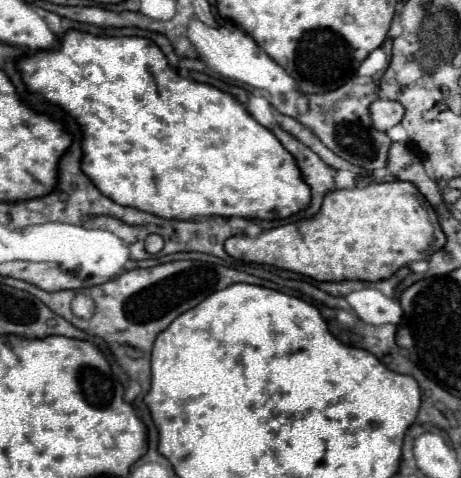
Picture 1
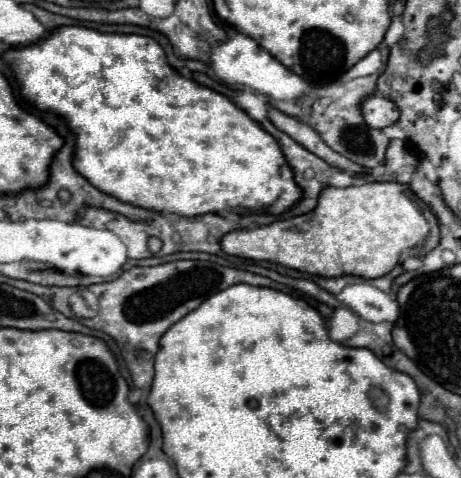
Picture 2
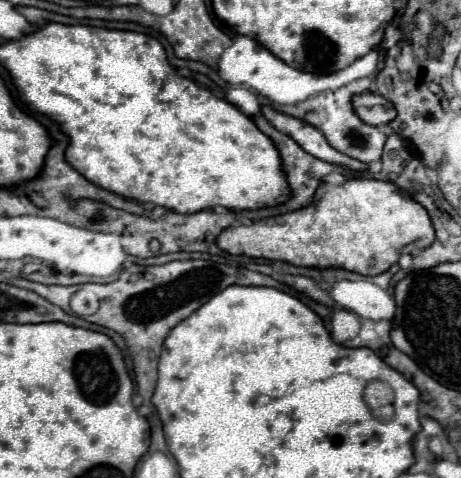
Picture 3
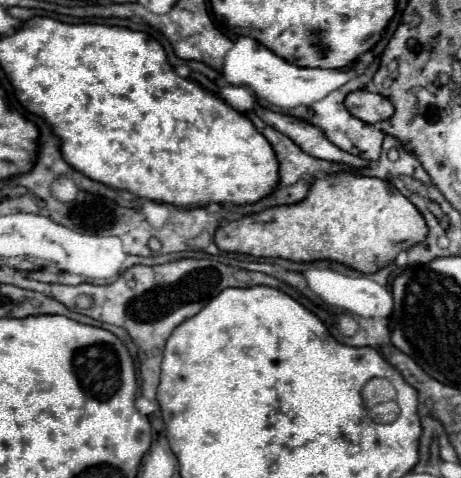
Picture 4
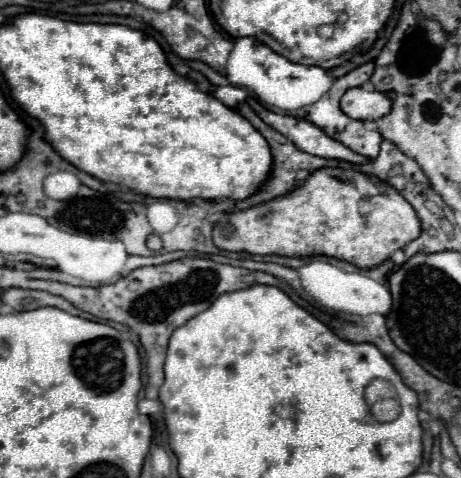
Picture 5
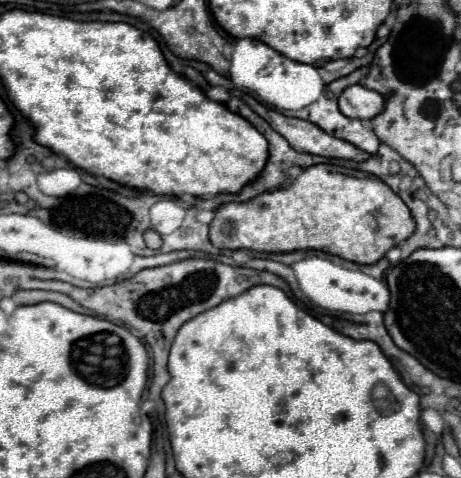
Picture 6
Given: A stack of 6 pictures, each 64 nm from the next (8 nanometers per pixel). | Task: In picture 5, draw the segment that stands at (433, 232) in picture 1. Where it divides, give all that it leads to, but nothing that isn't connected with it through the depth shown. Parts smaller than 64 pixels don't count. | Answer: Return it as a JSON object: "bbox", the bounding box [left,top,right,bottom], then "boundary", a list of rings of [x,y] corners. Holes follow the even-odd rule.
{"bbox":[214,168,420,268],"boundary":[[[318,168],[284,196],[248,210],[224,214],[214,224],[214,246],[260,256],[324,254],[352,262],[358,268],[374,268],[388,260],[392,252],[418,238],[420,222],[414,208],[390,184],[360,172],[352,172],[348,178],[338,178],[330,172],[344,170]]]}

